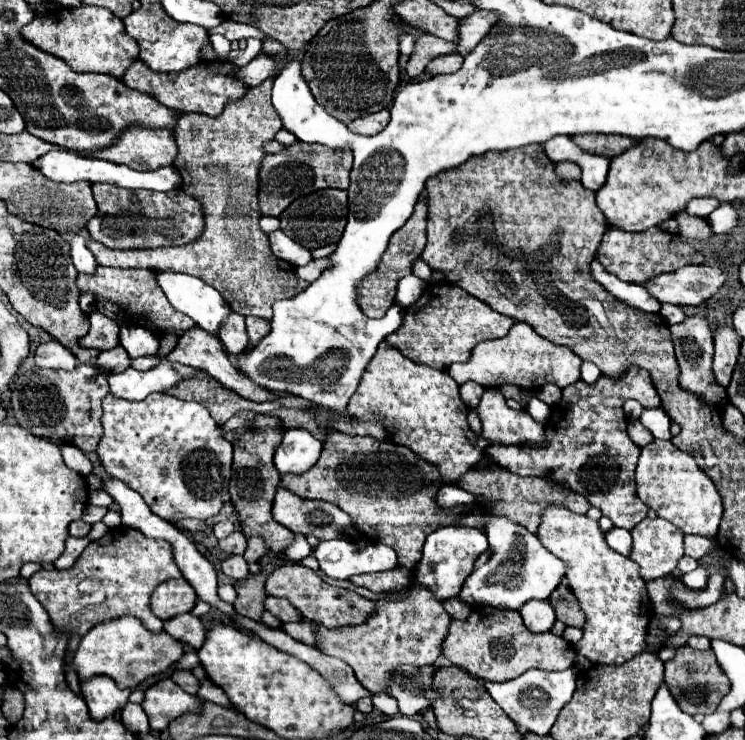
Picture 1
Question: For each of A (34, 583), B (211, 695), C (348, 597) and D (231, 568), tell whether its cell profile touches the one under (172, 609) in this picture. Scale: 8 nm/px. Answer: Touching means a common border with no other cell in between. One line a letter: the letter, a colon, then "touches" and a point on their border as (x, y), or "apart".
A: touches (151, 595)
B: apart
C: apart
D: apart

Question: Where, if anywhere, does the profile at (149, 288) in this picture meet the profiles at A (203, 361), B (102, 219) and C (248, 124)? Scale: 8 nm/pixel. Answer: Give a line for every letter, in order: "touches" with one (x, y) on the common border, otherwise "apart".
A: touches (188, 330)
B: apart
C: touches (128, 267)

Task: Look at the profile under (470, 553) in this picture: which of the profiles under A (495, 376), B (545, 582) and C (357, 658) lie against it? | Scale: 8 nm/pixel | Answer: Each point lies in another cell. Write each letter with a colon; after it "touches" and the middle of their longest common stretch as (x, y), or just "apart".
A: apart
B: touches (463, 582)
C: touches (429, 590)

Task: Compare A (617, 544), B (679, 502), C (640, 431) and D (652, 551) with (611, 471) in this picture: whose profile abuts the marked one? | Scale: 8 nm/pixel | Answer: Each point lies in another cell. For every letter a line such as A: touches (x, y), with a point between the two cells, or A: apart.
A: touches (622, 528)
B: touches (635, 481)
C: touches (629, 435)
D: touches (639, 522)

